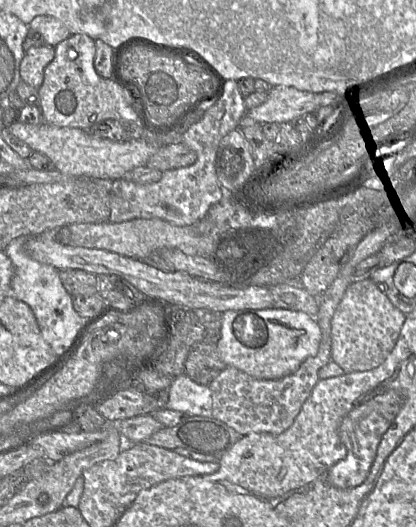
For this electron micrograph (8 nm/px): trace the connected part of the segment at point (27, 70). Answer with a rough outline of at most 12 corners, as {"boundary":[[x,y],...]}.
{"boundary":[[55,47],[30,48],[20,64],[23,82],[39,89]]}

